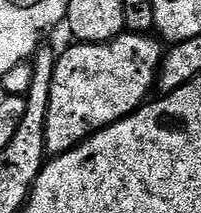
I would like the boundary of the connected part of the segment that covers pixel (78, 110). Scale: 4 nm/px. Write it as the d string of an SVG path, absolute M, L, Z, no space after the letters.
M124 32L115 39L86 45L73 43L70 49L60 50L55 63L55 75L51 79L51 103L47 103L47 127L45 128L45 152L50 158L61 157L77 145L82 145L108 125L130 117L136 109L150 100L157 84L157 72L163 56L162 42L156 36L147 33Z

